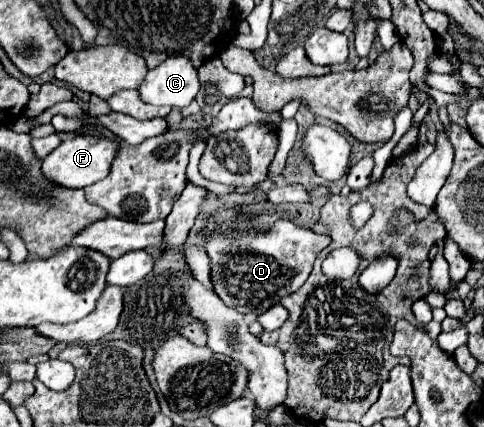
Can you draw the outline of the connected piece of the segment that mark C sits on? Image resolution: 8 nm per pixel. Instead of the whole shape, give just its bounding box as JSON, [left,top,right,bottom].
[139,56,199,108]

